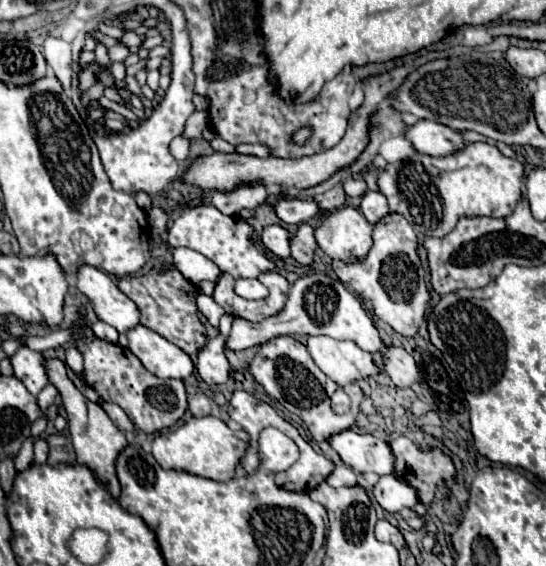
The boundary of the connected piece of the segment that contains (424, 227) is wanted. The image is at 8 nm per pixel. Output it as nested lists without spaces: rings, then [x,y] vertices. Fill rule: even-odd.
[[[475,142],[467,144],[461,154],[445,158],[415,154],[405,162],[387,164],[387,168],[379,172],[377,184],[389,202],[389,210],[405,216],[421,236],[445,236],[463,216],[505,218],[513,214],[521,198],[523,174],[525,166],[521,162],[503,156],[491,144]]]

